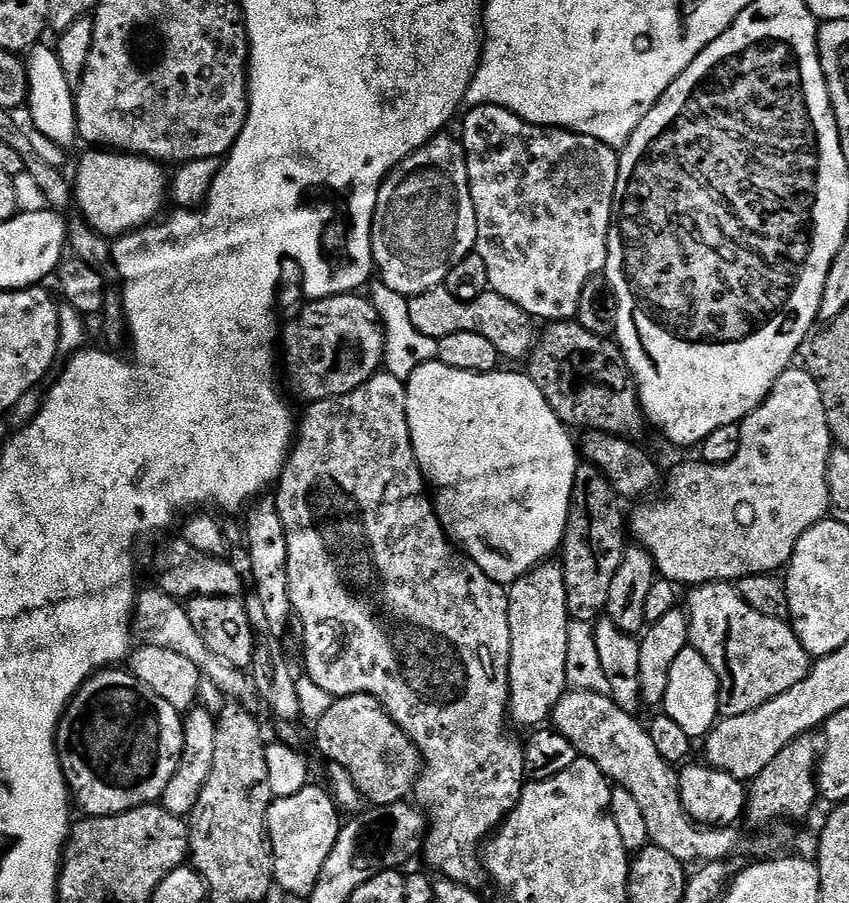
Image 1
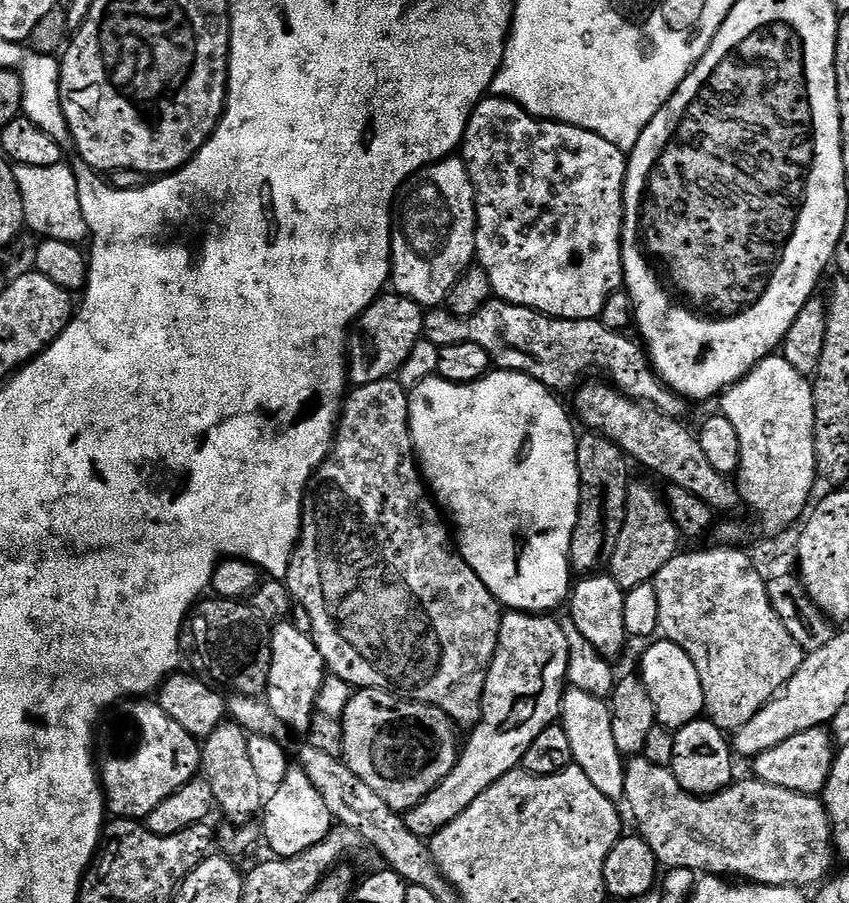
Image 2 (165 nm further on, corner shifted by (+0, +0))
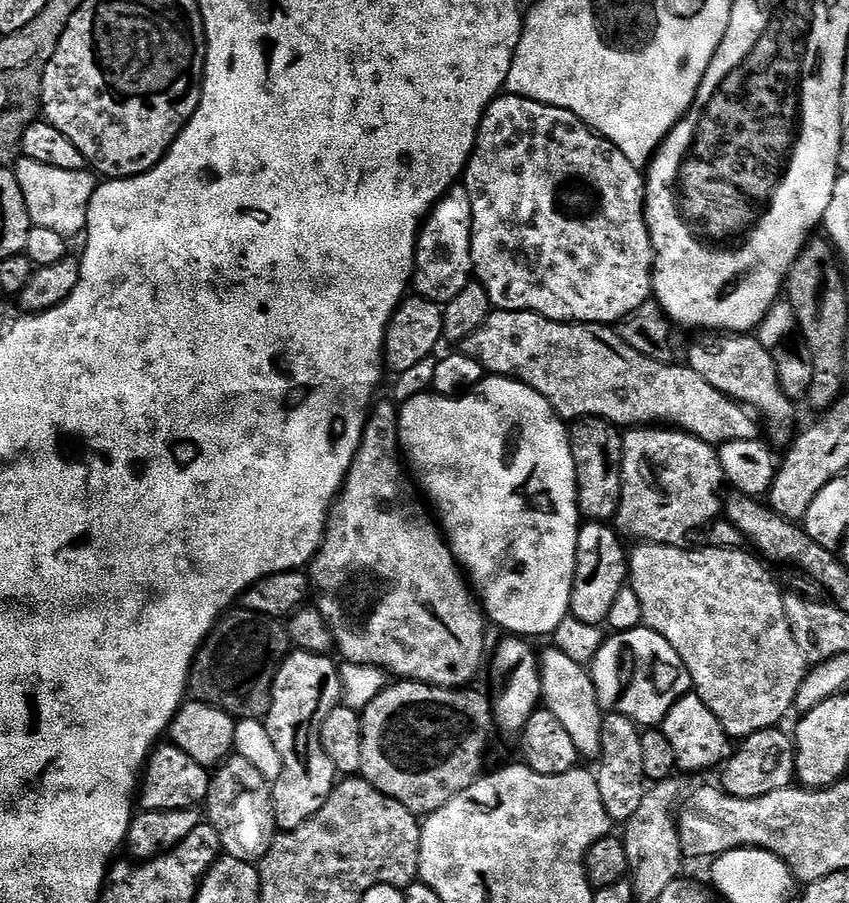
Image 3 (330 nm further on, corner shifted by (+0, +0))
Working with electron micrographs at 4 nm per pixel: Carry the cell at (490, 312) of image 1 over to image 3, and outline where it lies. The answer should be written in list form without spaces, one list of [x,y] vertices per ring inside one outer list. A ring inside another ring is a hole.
[[[494,310],[486,322],[470,334],[470,338],[459,341],[458,348],[482,365],[485,373],[511,376],[513,380],[521,380],[526,386],[538,390],[552,409],[568,422],[597,416],[617,426],[671,426],[713,446],[755,440],[762,432],[761,421],[745,405],[722,394],[722,390],[714,390],[714,386],[710,386],[710,382],[687,363],[646,358],[646,354],[638,354],[634,346],[626,346],[615,327],[606,324],[563,324],[537,312]]]

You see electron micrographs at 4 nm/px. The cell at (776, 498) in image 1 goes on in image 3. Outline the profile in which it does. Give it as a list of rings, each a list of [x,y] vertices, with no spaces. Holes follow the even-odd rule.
[[[752,334],[697,336],[700,337],[688,348],[686,357],[688,367],[702,374],[702,378],[706,378],[706,382],[710,382],[714,390],[722,390],[722,394],[759,414],[766,425],[766,432],[769,432],[778,443],[787,445],[794,436],[792,427],[796,424],[797,405],[784,393],[782,386],[778,386],[776,363],[771,351],[762,347],[759,339]]]

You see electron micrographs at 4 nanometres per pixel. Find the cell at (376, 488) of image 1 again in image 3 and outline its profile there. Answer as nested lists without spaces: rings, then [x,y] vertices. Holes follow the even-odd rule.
[[[377,403],[371,409],[368,417],[368,425],[364,428],[364,437],[360,443],[358,454],[348,471],[348,477],[344,480],[344,486],[336,498],[335,504],[328,511],[328,525],[324,528],[324,541],[320,543],[320,549],[310,565],[310,588],[317,596],[314,600],[315,607],[319,608],[322,618],[332,631],[335,651],[344,655],[343,659],[350,664],[365,664],[375,668],[384,669],[385,673],[391,674],[400,680],[417,680],[420,684],[433,684],[439,688],[463,688],[471,685],[471,680],[480,672],[480,667],[485,667],[486,652],[484,656],[484,624],[486,616],[466,579],[465,573],[456,563],[456,556],[448,546],[447,539],[433,513],[427,507],[419,504],[422,500],[417,485],[410,479],[406,471],[405,461],[402,459],[400,446],[400,418],[395,403]]]

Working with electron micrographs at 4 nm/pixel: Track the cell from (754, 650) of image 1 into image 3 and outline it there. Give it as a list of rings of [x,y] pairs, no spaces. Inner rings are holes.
[[[643,542],[637,543],[635,547],[636,549],[631,549],[628,558],[628,584],[637,594],[638,601],[641,603],[643,627],[662,634],[662,638],[666,638],[666,642],[670,642],[670,646],[674,646],[674,650],[680,655],[690,674],[694,695],[702,698],[702,702],[706,702],[706,706],[710,706],[710,714],[714,714],[714,718],[718,718],[718,722],[722,722],[724,731],[728,733],[729,737],[743,738],[758,730],[777,727],[781,723],[780,719],[788,711],[790,713],[793,711],[796,695],[802,682],[808,677],[810,665],[808,659],[802,654],[802,650],[798,650],[798,642],[794,642],[794,634],[790,630],[790,622],[786,618],[785,593],[780,592],[775,578],[767,572],[769,569],[751,551],[744,552],[745,550],[740,548],[704,546],[704,548],[696,548],[691,552],[691,547],[688,546],[675,548],[669,544],[646,544]]]

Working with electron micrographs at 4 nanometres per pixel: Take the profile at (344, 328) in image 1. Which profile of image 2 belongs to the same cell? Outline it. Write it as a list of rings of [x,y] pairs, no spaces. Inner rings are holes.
[[[381,294],[356,321],[348,337],[348,378],[353,385],[395,377],[424,334],[425,309],[399,294]]]

